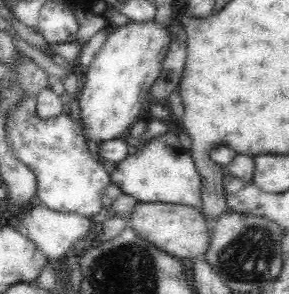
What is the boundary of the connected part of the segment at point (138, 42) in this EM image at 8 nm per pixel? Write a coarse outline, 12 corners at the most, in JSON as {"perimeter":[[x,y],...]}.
{"perimeter":[[154,19],[112,27],[78,89],[88,139],[147,107],[169,43]]}

